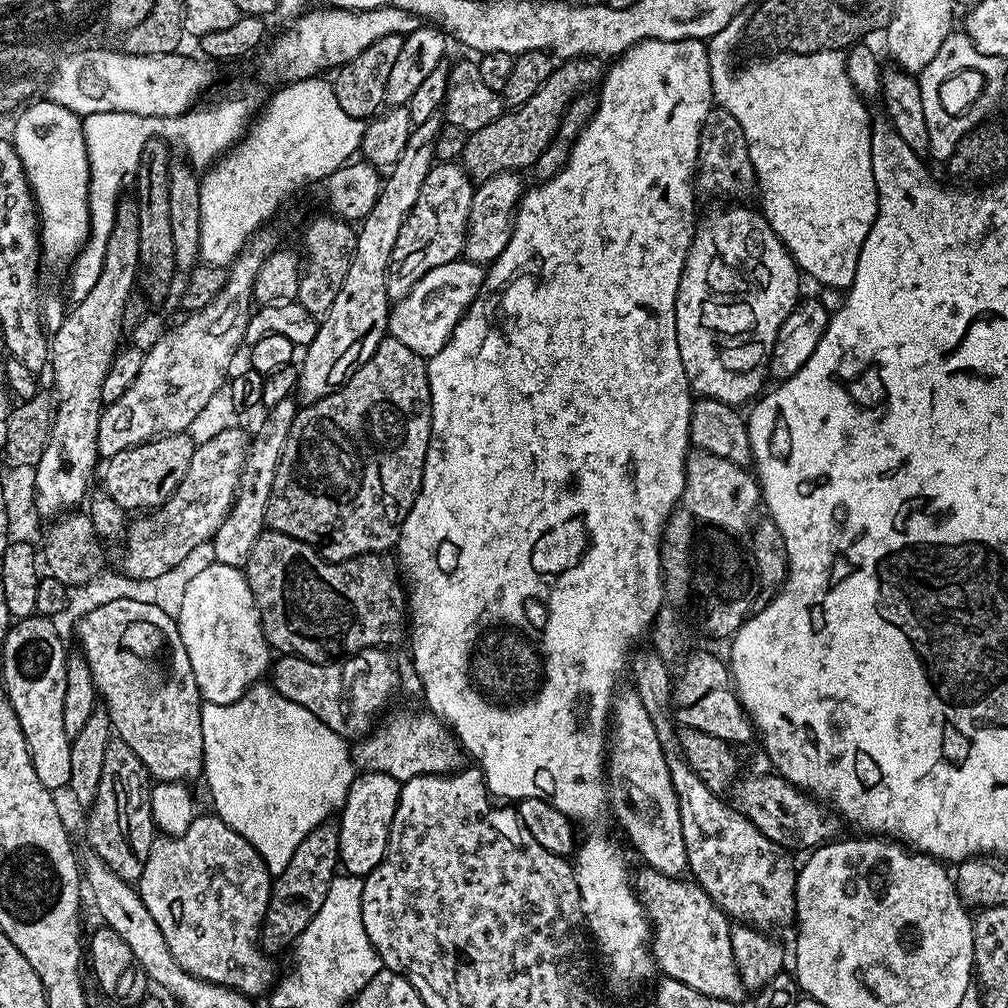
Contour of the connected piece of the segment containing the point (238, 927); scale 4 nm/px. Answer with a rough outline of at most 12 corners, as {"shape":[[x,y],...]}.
{"shape":[[215,814],[157,835],[138,891],[190,974],[271,985],[274,877]]}

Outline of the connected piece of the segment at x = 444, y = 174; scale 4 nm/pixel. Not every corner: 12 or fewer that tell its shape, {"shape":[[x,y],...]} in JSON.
{"shape":[[433,163],[388,267],[389,297],[461,259],[474,181]]}

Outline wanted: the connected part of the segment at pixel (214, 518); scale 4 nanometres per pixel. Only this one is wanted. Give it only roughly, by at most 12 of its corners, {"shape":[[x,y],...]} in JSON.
{"shape":[[249,433],[200,440],[176,492],[123,537],[122,572],[161,577],[230,514]]}

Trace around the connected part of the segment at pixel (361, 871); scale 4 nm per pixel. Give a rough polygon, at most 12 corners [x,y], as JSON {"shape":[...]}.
{"shape":[[361,771],[338,812],[340,864],[384,861],[401,781]]}

